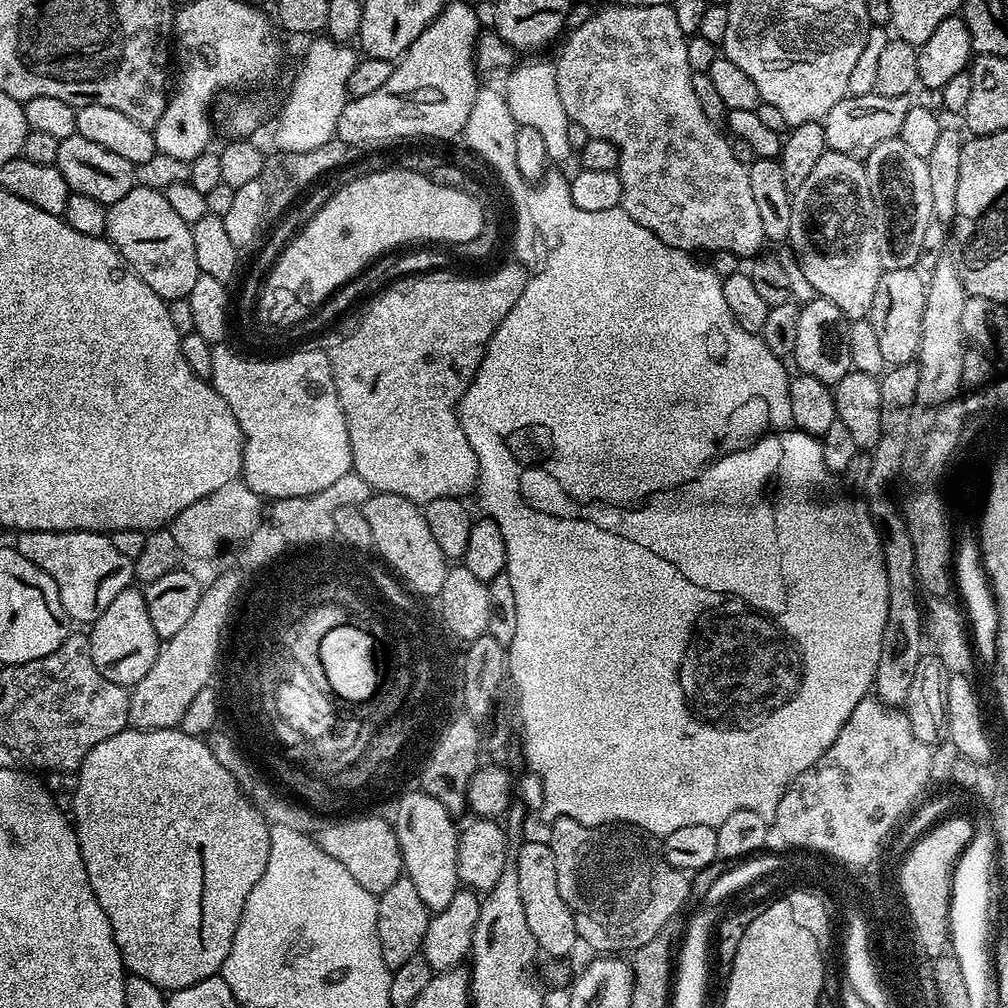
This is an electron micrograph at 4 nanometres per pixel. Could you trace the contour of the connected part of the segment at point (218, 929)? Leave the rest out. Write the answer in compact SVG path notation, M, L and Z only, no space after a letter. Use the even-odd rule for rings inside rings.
M129 726L125 728L124 731L114 734L114 738L106 738L106 742L98 742L98 746L94 746L94 750L90 750L90 754L86 754L86 758L80 763L78 775L75 777L75 779L77 778L76 793L72 796L72 812L70 808L70 816L74 821L78 846L82 850L82 862L86 866L86 874L90 878L92 892L98 898L98 902L102 906L106 918L110 918L112 937L118 946L121 958L124 959L125 969L127 969L131 975L146 978L146 982L154 982L154 986L158 986L161 990L175 990L177 988L185 988L186 986L194 986L198 982L202 982L206 978L210 978L219 973L220 967L226 962L226 954L230 954L230 946L234 942L234 934L238 930L238 922L242 918L242 910L246 906L246 898L250 898L250 890L254 890L254 886L258 886L258 878L262 878L262 874L266 870L266 862L270 858L269 821L264 821L263 814L258 810L260 808L253 803L249 797L249 793L236 781L235 775L233 775L231 771L228 773L229 765L217 760L213 749L209 746L207 748L207 746L203 744L204 742L205 741L199 736L191 736L185 732L181 732L179 727L134 728Z

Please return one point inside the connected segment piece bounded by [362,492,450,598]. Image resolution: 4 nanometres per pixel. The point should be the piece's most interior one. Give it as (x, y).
(398, 527)

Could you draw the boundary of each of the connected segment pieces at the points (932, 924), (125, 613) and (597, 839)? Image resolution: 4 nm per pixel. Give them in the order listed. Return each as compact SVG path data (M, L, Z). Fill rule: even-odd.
M949 815L933 825L912 848L908 849L907 868L904 868L904 889L908 894L905 905L907 919L912 919L916 931L914 940L928 949L932 958L945 955L950 948L949 904L952 878L960 855L972 840L973 821L964 816Z
M136 586L122 590L122 594L118 594L118 598L114 598L114 602L106 606L106 610L102 610L100 617L90 625L87 637L94 666L98 666L98 671L110 678L110 682L125 686L134 686L139 680L146 678L146 670L154 666L154 658L162 645L154 630L154 622L150 622L143 591Z
M569 816L555 817L551 823L552 825L548 828L548 836L546 835L546 842L554 854L554 871L558 873L558 891L562 894L562 902L566 902L566 906L570 906L577 937L583 943L585 940L593 948L593 953L631 954L636 949L646 946L646 942L650 942L650 938L654 938L654 934L658 934L658 930L662 930L666 926L666 922L670 922L671 919L681 915L682 911L680 911L680 907L688 900L688 880L684 877L687 875L681 869L670 866L670 862L666 862L666 858L664 857L663 851L658 847L657 841L649 833L645 832L644 829L629 826L624 822L597 824L593 826L578 822Z

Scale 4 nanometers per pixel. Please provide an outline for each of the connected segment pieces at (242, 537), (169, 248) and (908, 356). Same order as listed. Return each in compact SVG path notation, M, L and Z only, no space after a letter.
M233 482L222 486L222 490L214 490L214 494L186 506L186 510L182 510L174 517L170 530L174 534L174 542L178 542L180 551L185 557L193 556L196 562L208 562L220 548L216 540L247 541L247 536L255 528L257 530L261 527L265 516L265 497L250 490L248 484Z
M134 187L126 198L118 198L118 202L107 205L107 210L106 239L120 251L120 257L129 268L165 302L186 300L202 273L194 254L192 226L178 218L163 191Z
M916 268L890 270L878 278L878 291L874 293L874 306L868 311L866 319L878 333L885 365L913 363L919 357L922 342L922 314L926 310L925 277Z

